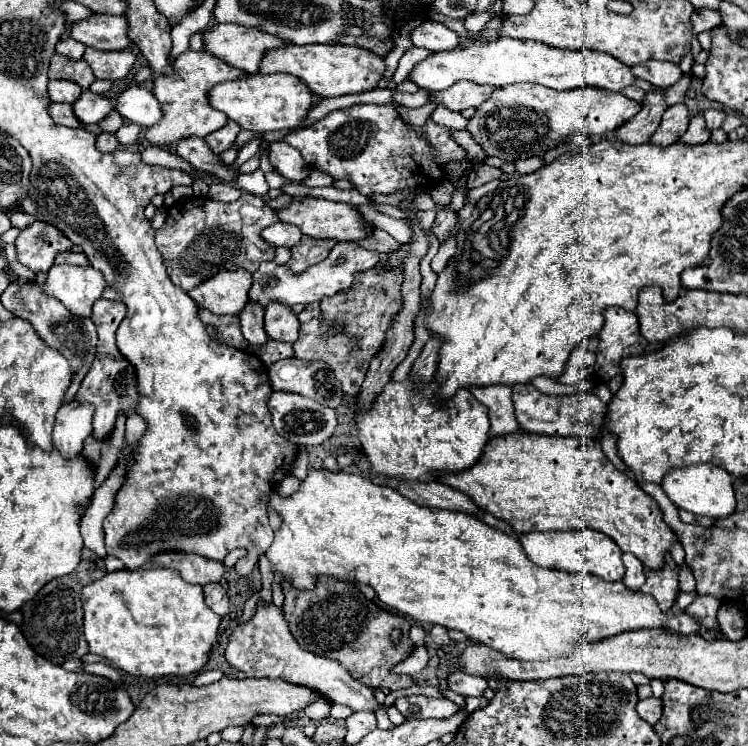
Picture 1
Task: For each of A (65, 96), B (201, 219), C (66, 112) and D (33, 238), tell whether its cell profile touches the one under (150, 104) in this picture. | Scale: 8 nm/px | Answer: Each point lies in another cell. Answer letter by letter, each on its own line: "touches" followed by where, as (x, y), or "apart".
A: apart
B: apart
C: apart
D: apart

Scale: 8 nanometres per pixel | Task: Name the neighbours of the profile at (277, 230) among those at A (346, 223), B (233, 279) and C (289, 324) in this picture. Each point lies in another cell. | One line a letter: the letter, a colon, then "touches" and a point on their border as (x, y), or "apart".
A: touches (292, 224)
B: apart
C: apart

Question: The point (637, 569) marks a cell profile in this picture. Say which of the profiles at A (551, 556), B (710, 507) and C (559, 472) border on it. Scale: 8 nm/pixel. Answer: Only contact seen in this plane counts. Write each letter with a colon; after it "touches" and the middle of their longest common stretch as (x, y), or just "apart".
A: touches (623, 566)
B: apart
C: touches (637, 557)

